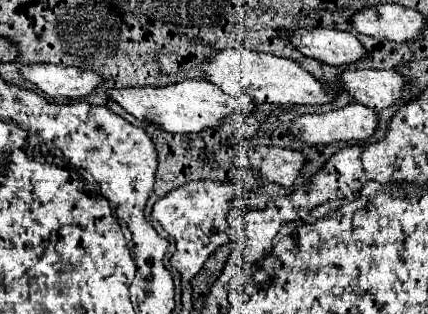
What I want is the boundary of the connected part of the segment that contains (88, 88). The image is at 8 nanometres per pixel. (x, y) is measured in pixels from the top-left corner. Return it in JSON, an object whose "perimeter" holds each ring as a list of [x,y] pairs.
{"perimeter":[[[24,64],[20,68],[20,74],[26,82],[32,82],[38,86],[38,90],[52,98],[64,96],[78,100],[102,84],[102,78],[94,72],[56,64]]]}

